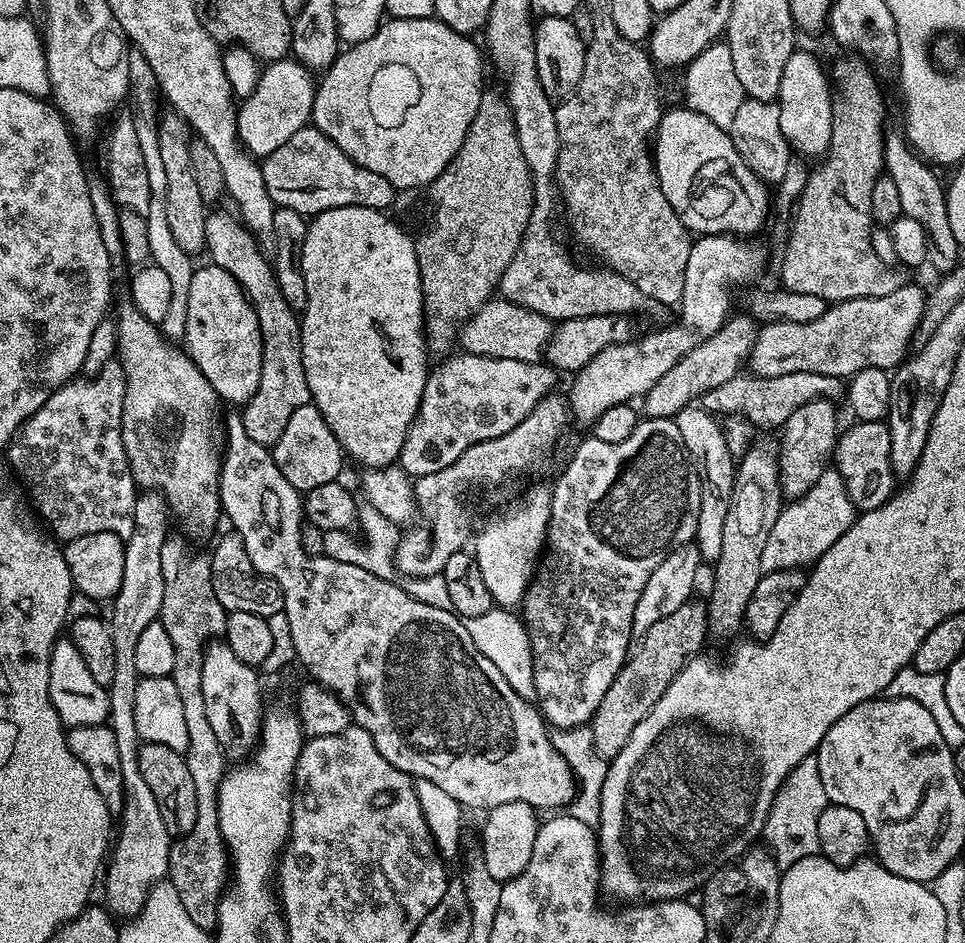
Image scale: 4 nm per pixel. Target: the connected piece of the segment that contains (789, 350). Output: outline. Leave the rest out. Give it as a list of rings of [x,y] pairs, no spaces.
[[[905,283],[881,298],[833,303],[822,318],[814,318],[814,322],[773,320],[757,331],[747,367],[757,376],[805,372],[841,378],[851,378],[858,370],[867,368],[895,369],[909,353],[910,340],[923,320],[926,304],[925,289]]]

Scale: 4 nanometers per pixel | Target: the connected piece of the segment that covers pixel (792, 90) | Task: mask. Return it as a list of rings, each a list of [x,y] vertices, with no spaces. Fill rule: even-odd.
[[[797,50],[790,54],[786,70],[782,70],[778,103],[782,134],[788,140],[789,149],[804,156],[823,157],[830,146],[834,94],[830,89],[829,75],[825,69],[824,72],[820,69],[819,62],[810,53]]]

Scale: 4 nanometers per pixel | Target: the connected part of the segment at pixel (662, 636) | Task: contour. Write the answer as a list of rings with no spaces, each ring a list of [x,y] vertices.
[[[699,598],[686,601],[679,610],[674,610],[674,614],[654,622],[654,626],[639,637],[638,647],[624,661],[622,670],[614,682],[610,682],[610,690],[606,690],[606,698],[598,702],[598,710],[592,715],[590,727],[597,753],[605,758],[620,753],[630,734],[634,734],[634,726],[654,710],[654,702],[666,694],[666,686],[674,682],[676,675],[703,649],[700,647],[708,639],[708,606]]]

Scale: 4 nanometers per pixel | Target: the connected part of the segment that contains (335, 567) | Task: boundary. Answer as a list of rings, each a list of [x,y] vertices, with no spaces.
[[[239,415],[229,418],[228,441],[222,444],[220,506],[226,520],[232,523],[229,524],[231,531],[236,532],[242,538],[242,542],[246,546],[246,554],[250,554],[250,562],[254,562],[254,570],[258,570],[258,574],[270,578],[284,592],[284,613],[287,621],[290,622],[290,633],[298,664],[301,664],[312,675],[309,677],[315,683],[333,692],[348,707],[351,723],[357,728],[366,730],[366,734],[370,734],[370,738],[374,738],[374,746],[378,746],[378,754],[382,754],[382,758],[386,758],[386,762],[390,762],[390,766],[402,770],[416,780],[434,782],[434,786],[446,790],[446,794],[450,794],[450,798],[454,798],[468,810],[471,808],[481,808],[481,810],[497,808],[506,802],[526,802],[537,810],[543,810],[543,808],[560,810],[575,799],[577,781],[574,779],[572,767],[566,763],[564,756],[556,749],[544,717],[525,697],[518,695],[514,686],[510,686],[510,682],[502,674],[502,670],[498,670],[498,666],[494,666],[491,658],[482,654],[474,646],[468,633],[467,623],[461,617],[449,609],[418,602],[418,598],[414,598],[408,593],[407,587],[400,585],[399,588],[396,582],[383,580],[368,568],[335,560],[326,555],[311,556],[306,554],[306,550],[302,550],[300,545],[301,493],[297,492],[294,486],[290,486],[290,482],[286,482],[286,478],[282,478],[282,470],[278,470],[271,451],[265,445],[254,442],[254,438],[250,438],[246,434],[244,421]]]

